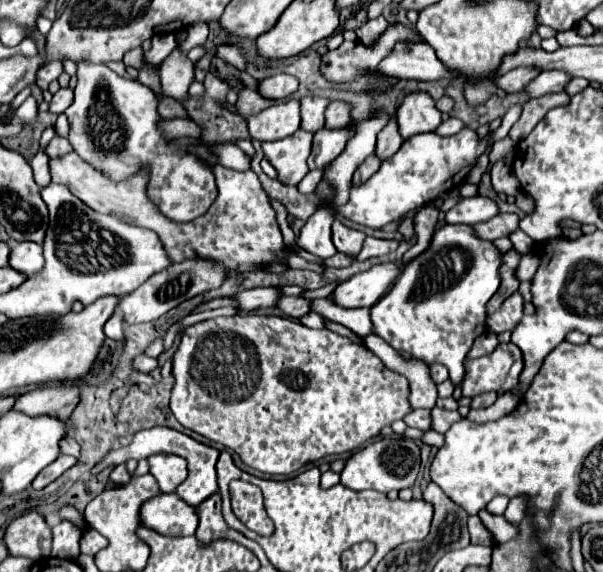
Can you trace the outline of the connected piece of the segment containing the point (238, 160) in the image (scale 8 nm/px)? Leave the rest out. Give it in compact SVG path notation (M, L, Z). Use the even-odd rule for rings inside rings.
M215 146L213 152L219 156L221 164L227 166L227 168L233 168L233 170L249 170L249 156L239 148L239 146Z

